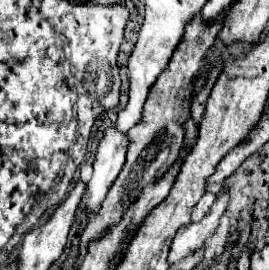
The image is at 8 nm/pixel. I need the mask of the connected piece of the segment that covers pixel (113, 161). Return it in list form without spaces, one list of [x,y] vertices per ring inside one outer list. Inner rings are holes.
[[[112,124],[106,128],[104,138],[98,144],[96,160],[94,160],[94,174],[92,180],[88,182],[88,212],[96,212],[120,174],[126,158],[126,148],[128,148],[128,134],[120,134],[116,126]]]

